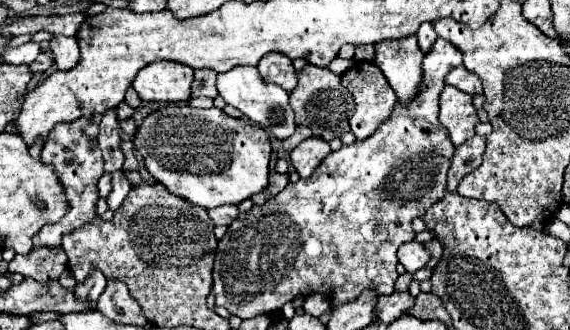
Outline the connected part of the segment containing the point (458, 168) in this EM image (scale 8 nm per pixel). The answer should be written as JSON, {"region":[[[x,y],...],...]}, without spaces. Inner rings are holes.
{"region":[[[479,135],[467,139],[463,145],[455,149],[453,165],[449,169],[449,179],[447,179],[447,191],[455,193],[459,187],[459,181],[481,165],[483,151],[485,151],[485,139]]]}

